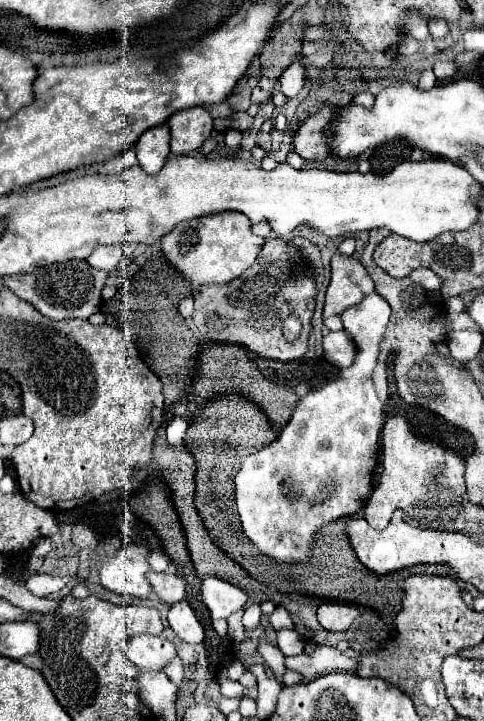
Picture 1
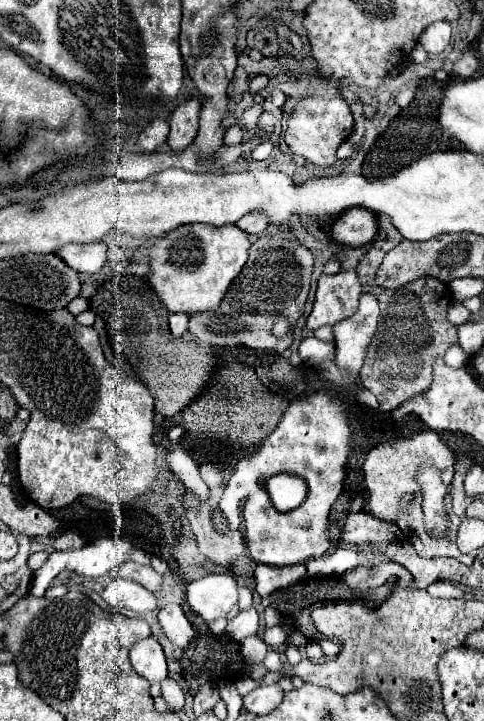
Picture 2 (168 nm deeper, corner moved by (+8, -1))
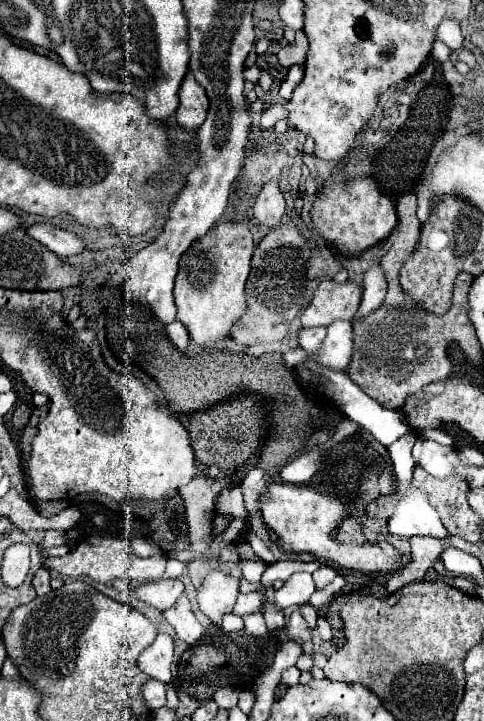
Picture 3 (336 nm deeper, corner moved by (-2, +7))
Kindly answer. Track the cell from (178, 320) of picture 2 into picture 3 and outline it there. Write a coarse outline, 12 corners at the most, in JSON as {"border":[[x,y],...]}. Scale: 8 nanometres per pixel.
{"border":[[177,320],[167,326],[171,344],[185,352],[189,348],[189,336],[183,324]]}

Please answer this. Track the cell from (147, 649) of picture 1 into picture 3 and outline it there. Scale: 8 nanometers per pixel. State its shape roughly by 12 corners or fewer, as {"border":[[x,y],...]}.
{"border":[[157,638],[137,666],[159,682],[171,682],[173,640]]}

